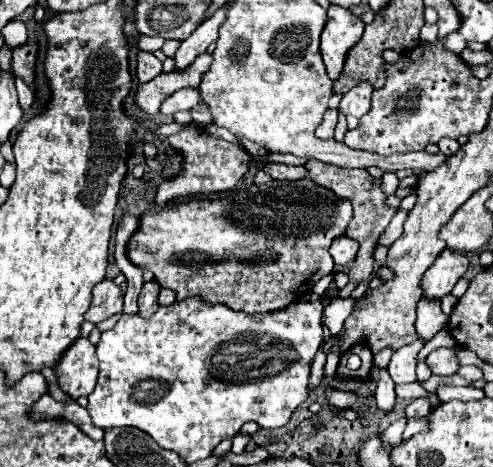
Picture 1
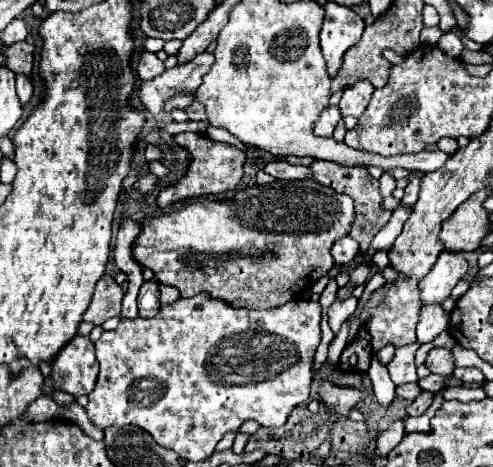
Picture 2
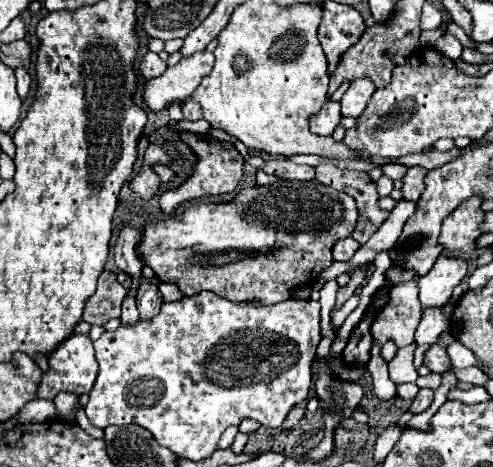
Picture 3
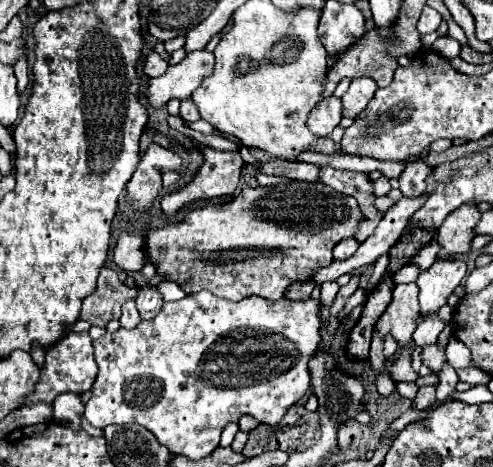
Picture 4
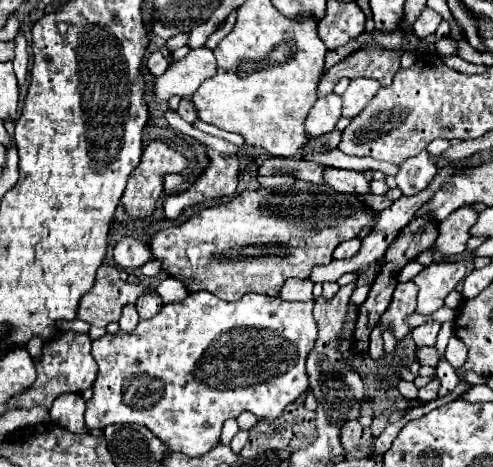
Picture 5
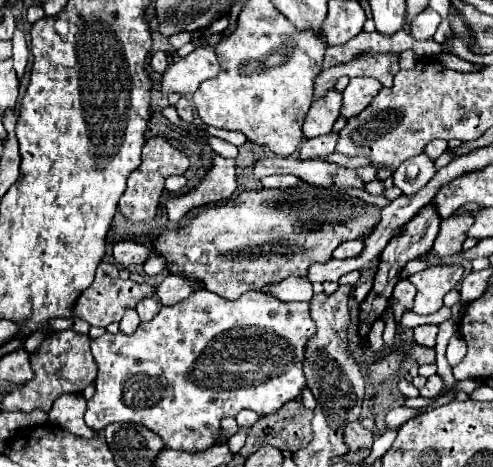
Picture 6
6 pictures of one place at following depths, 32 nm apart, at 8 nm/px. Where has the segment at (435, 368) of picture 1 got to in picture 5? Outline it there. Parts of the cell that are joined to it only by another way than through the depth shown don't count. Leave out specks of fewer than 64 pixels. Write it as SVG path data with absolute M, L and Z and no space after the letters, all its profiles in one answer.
M428 346L416 348L416 358L418 358L420 364L428 364L428 366L436 366L438 364L436 348L428 348Z

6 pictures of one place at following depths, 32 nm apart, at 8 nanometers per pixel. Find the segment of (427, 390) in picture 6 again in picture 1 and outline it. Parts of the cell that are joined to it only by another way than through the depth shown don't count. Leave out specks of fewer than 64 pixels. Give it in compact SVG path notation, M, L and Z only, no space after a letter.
M416 398L412 404L406 406L406 418L426 416L428 410L430 410L430 400L428 398Z

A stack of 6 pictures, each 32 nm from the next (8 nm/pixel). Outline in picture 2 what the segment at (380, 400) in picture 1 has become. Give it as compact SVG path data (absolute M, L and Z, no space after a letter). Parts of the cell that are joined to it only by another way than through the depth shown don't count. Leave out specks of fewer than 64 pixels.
M374 350L372 352L372 362L370 362L370 368L368 368L368 376L372 378L372 384L374 384L374 396L380 404L388 406L394 398L396 398L396 384L390 380L388 376L388 370L386 370L386 364L382 364L378 360L378 352Z

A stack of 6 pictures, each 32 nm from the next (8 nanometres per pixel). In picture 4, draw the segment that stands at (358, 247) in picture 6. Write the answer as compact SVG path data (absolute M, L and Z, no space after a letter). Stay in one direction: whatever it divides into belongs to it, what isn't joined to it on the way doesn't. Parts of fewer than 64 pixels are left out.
M354 238L342 240L342 242L334 248L334 258L336 258L336 260L346 260L346 258L350 258L350 256L358 250L358 246L360 246L360 242L354 240Z

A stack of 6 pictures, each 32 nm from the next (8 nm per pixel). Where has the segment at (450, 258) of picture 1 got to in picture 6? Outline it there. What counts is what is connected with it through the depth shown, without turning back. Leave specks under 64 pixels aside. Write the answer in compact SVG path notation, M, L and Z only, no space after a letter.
M430 266L422 272L412 274L408 280L416 286L416 300L412 306L414 314L434 314L442 308L442 298L462 278L462 266Z

